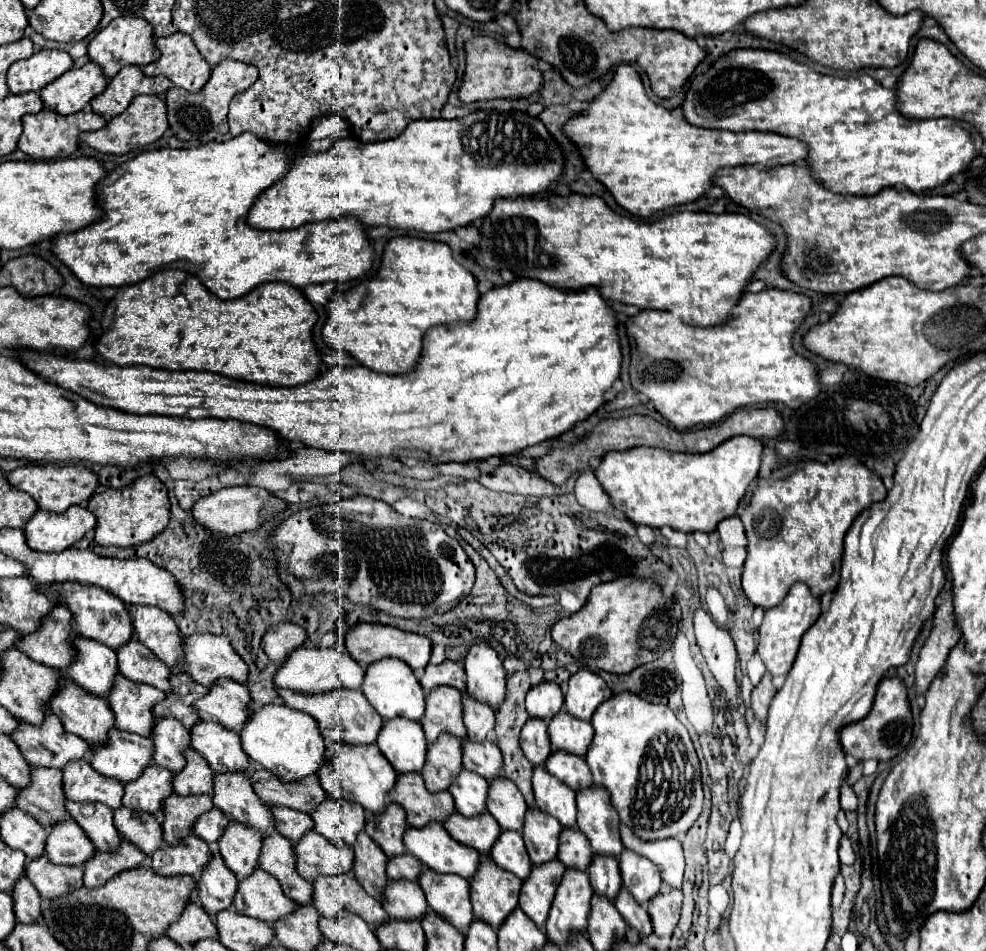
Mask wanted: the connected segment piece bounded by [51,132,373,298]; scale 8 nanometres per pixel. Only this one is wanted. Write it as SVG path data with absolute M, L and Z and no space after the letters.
M241 134L237 138L225 140L225 142L207 142L199 148L187 148L187 150L173 150L173 148L159 148L159 150L147 150L137 154L135 158L129 158L127 162L123 162L119 168L115 168L113 172L109 172L101 182L95 184L95 194L97 194L97 202L101 204L101 220L93 222L91 226L85 226L77 232L63 232L57 234L55 238L51 238L51 252L65 264L69 266L69 270L87 286L125 286L125 284L137 284L141 280L145 280L147 276L155 274L157 268L181 268L185 272L191 272L193 276L199 278L199 282L213 292L219 298L241 298L247 292L251 292L255 286L265 284L265 282L287 282L293 284L295 288L303 288L307 284L321 284L321 282L349 282L355 280L359 276L363 276L371 264L373 264L373 248L363 232L361 222L353 220L353 218L341 218L341 220L331 220L331 222L321 222L321 224L305 224L297 230L281 230L281 232L271 232L271 230L255 230L247 224L247 208L251 208L251 204L257 200L257 196L269 188L271 184L275 184L281 176L285 176L285 170L289 170L289 154L285 148L277 146L277 144L267 144L257 140L253 134Z

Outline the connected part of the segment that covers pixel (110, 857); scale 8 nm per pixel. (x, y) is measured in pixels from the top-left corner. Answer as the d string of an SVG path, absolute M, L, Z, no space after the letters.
M121 838L121 844L117 850L113 852L95 850L95 854L83 864L83 884L87 888L99 888L117 872L137 868L145 860L147 856L141 852L139 846L135 846L127 838Z

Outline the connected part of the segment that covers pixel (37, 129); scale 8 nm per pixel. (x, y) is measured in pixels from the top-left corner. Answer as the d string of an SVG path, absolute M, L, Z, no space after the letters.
M43 108L39 114L27 114L23 118L23 134L19 138L19 150L35 160L55 160L71 156L79 146L79 134L99 130L107 126L107 120L95 112L77 112L69 116L57 116L57 112Z

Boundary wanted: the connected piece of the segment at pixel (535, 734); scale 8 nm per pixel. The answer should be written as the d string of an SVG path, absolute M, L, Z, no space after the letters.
M529 718L521 730L521 750L533 764L543 764L551 754L551 742L547 734L547 722L541 718Z

